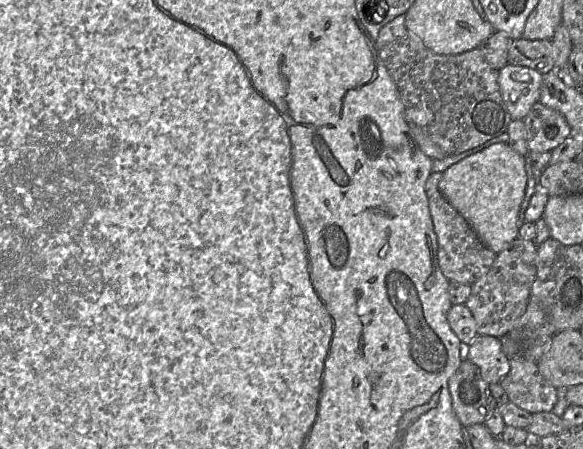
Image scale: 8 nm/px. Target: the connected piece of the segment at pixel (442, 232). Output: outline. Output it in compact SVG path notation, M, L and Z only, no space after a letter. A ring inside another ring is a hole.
M432 172L425 183L429 210L437 236L439 266L449 281L472 285L488 272L497 254L481 242L468 222L443 197L439 191L439 182L442 176L442 172Z

